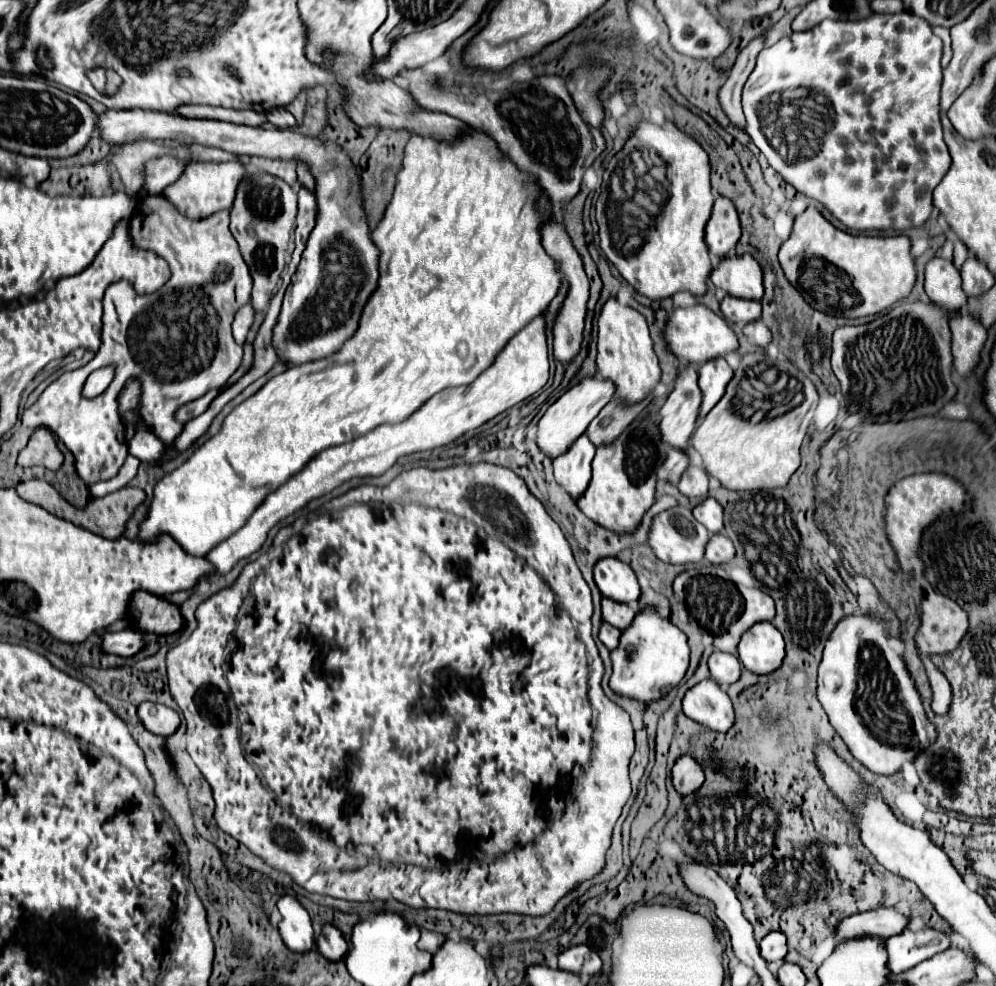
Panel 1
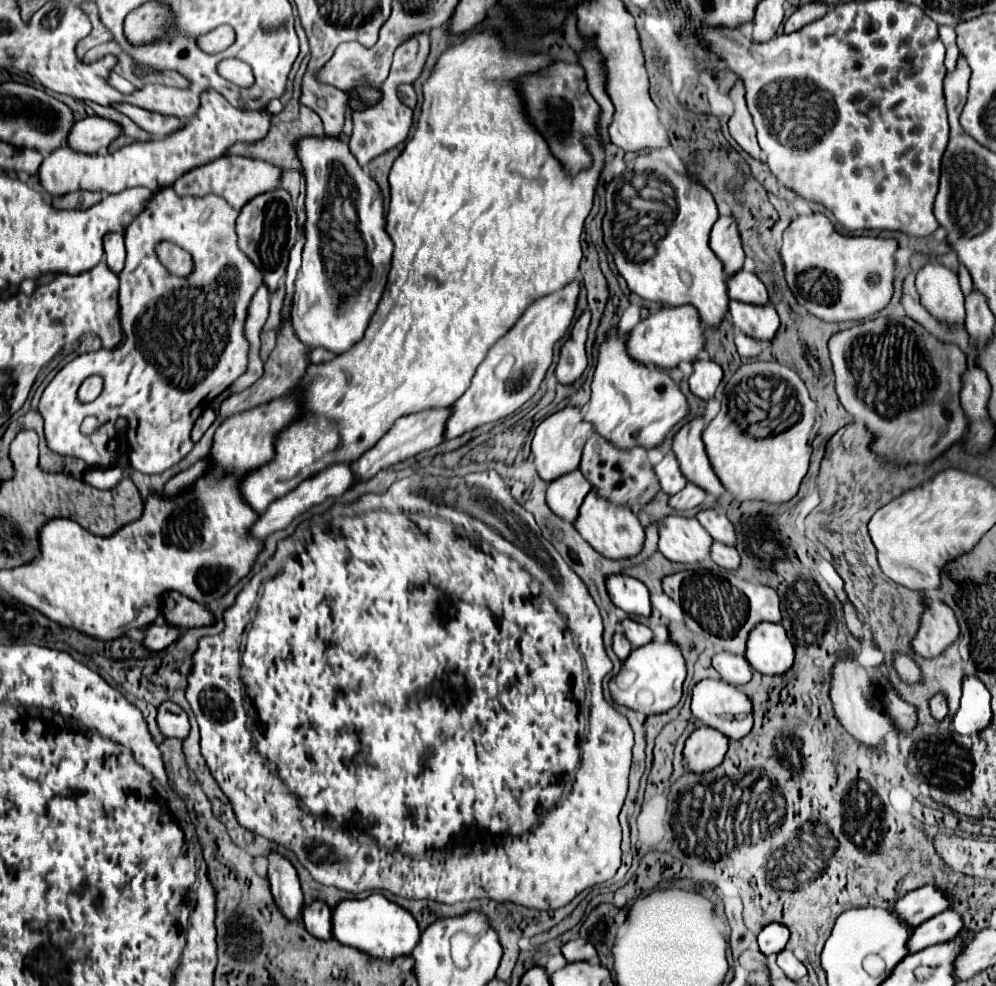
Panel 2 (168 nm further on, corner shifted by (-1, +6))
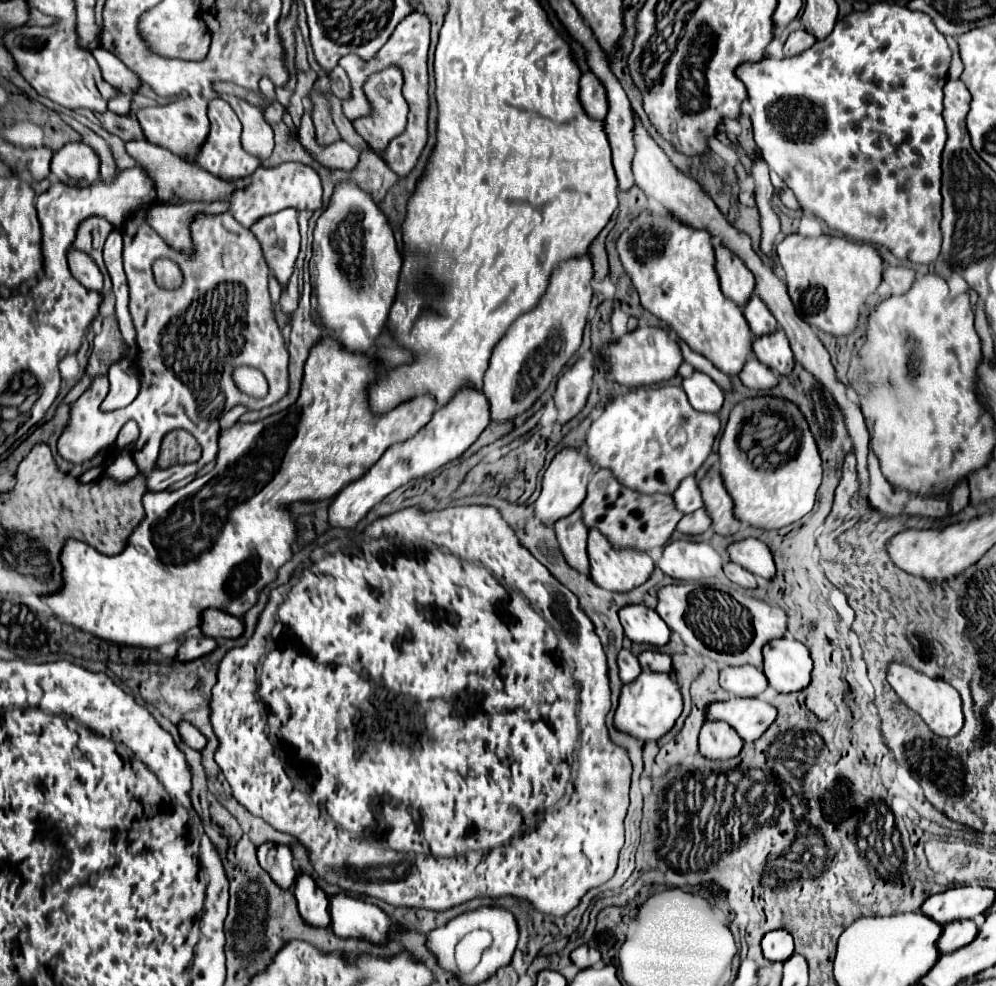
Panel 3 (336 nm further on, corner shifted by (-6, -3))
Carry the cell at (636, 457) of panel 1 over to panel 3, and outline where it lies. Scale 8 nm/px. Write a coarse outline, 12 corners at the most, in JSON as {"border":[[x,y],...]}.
{"border":[[598,531],[588,533],[594,583],[626,593],[656,567],[640,551],[614,551]]}

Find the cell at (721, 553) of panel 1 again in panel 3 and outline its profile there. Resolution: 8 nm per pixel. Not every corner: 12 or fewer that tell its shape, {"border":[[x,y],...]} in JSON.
{"border":[[736,563],[724,565],[724,575],[744,589],[758,587],[756,577]]}

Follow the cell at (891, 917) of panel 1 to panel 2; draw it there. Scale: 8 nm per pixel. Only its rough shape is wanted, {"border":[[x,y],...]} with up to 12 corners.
{"border":[[935,886],[907,892],[893,914],[909,928],[947,910]]}

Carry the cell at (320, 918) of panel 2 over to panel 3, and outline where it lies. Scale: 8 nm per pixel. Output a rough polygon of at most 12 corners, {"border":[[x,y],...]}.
{"border":[[308,873],[294,879],[300,915],[330,925],[328,897]]}

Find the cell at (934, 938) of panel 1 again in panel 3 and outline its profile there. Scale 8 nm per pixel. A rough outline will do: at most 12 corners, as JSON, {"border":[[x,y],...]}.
{"border":[[970,919],[944,925],[938,949],[958,951],[978,935]]}

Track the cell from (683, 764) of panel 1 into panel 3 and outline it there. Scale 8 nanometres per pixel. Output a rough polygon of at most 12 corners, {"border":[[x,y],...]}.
{"border":[[706,721],[700,753],[710,759],[732,759],[740,735],[724,721]]}

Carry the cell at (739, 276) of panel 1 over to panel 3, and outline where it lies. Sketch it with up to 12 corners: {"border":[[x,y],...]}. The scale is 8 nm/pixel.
{"border":[[756,295],[744,317],[754,337],[776,331],[776,319]]}

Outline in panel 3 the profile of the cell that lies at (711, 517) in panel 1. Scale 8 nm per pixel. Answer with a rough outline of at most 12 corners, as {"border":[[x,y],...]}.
{"border":[[734,541],[730,559],[762,579],[776,577],[776,563],[766,543]]}

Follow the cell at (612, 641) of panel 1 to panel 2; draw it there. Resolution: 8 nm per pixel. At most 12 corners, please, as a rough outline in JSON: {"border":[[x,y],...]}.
{"border":[[621,630],[613,634],[613,652],[621,660],[629,656],[631,644]]}

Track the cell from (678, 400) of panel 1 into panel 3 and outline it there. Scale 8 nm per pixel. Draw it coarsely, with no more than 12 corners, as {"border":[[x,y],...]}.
{"border":[[718,475],[700,481],[714,531],[736,535],[742,525],[732,513],[728,491]]}

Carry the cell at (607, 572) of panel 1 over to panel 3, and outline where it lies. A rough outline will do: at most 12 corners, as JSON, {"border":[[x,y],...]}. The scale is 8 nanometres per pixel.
{"border":[[646,605],[620,611],[632,643],[662,647],[670,629]]}

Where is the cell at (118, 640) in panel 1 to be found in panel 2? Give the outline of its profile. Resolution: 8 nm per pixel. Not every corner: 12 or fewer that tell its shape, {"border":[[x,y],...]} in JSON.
{"border":[[149,624],[143,646],[159,652],[179,638],[175,626]]}

